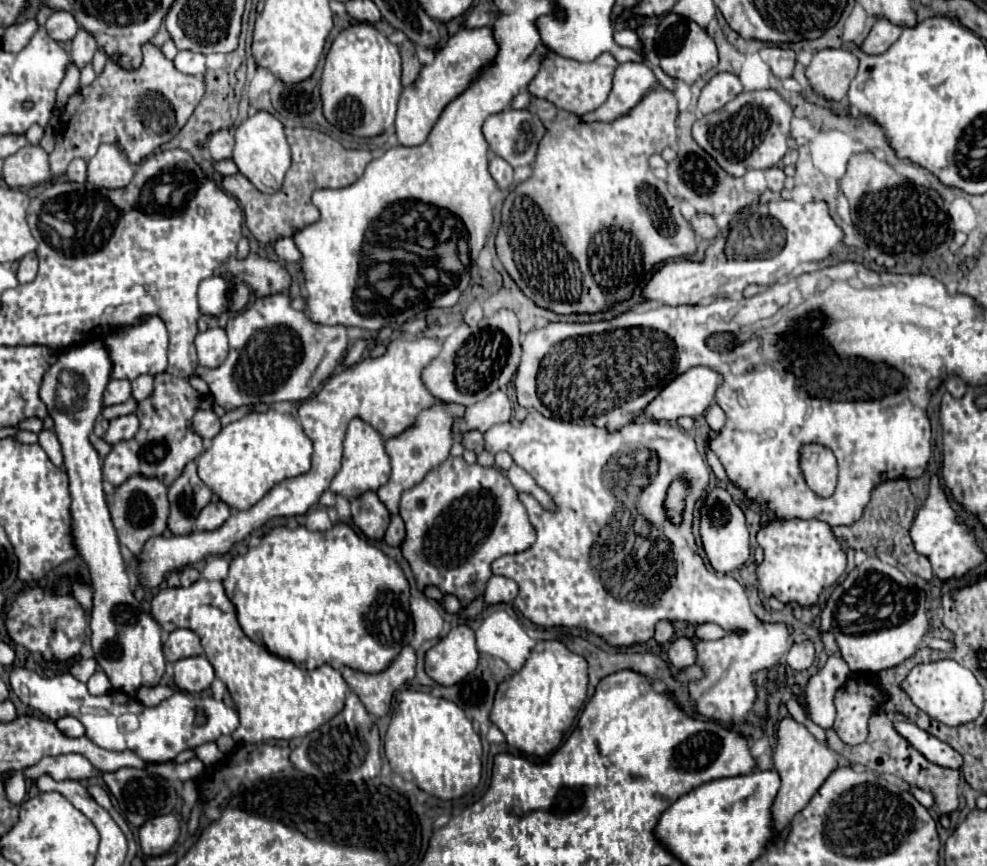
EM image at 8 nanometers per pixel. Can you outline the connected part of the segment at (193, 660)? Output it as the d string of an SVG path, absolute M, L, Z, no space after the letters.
M203 655L179 659L173 667L175 667L175 685L187 693L201 693L209 689L215 679L213 665Z

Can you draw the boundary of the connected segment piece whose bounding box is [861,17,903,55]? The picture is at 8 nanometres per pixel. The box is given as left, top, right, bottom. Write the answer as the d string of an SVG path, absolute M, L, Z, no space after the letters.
M881 17L881 19L877 19L877 23L871 29L871 33L863 41L861 49L865 53L869 53L869 55L879 55L879 53L887 51L899 39L901 33L903 33L903 27L901 25L895 25L889 19Z

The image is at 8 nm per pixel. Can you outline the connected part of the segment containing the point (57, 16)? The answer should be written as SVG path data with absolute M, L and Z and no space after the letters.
M55 11L47 23L45 23L45 29L49 33L51 39L63 43L63 41L71 41L77 33L77 21L71 13L65 13L65 11Z

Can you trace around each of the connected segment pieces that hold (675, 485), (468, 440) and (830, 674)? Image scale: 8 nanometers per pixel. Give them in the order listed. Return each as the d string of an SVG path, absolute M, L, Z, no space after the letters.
M675 479L667 491L667 497L665 497L665 511L667 511L667 517L671 523L679 525L681 519L683 519L683 511L685 511L685 499L687 495L683 495L683 481L681 479Z
M467 431L461 437L461 443L463 443L465 449L473 451L475 455L479 455L483 451L483 433L481 431Z
M839 653L831 655L825 667L813 675L805 685L807 707L811 707L811 721L823 729L831 729L835 721L833 695L849 679L851 669Z

